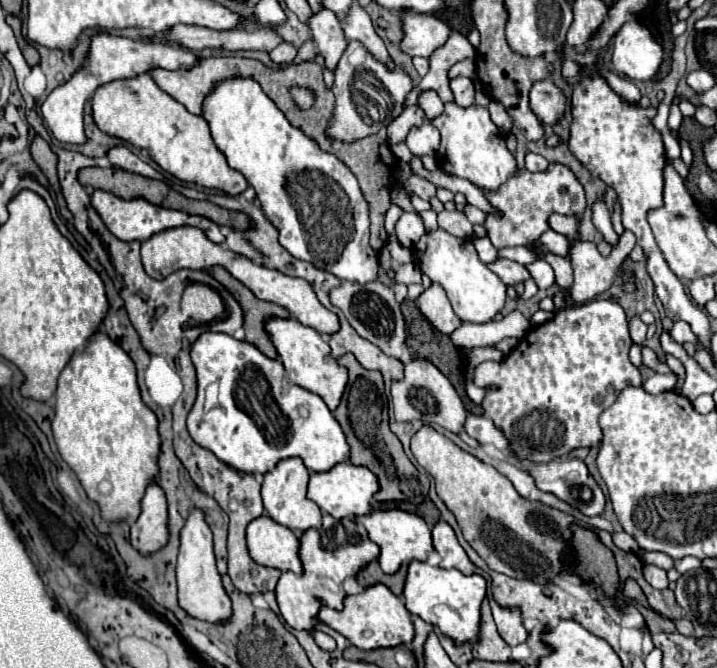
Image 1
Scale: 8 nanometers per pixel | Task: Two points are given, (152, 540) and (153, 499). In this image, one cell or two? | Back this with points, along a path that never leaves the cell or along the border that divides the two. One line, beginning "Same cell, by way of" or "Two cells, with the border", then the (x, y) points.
Same cell, by way of (150, 529)

